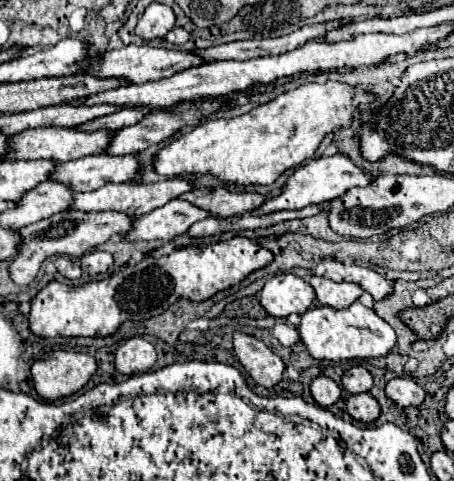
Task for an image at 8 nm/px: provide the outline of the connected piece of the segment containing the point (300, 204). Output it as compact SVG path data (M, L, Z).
M334 154L328 158L318 158L318 160L310 160L306 166L300 166L292 176L288 176L286 184L282 186L280 194L274 198L268 198L260 208L252 210L252 216L262 216L262 214L270 214L270 212L280 212L280 210L298 210L310 204L324 204L330 202L338 196L342 196L346 190L354 188L354 186L366 186L370 184L370 176L354 166L346 156Z

